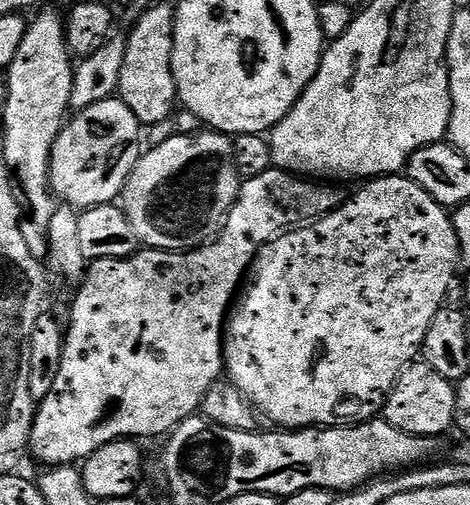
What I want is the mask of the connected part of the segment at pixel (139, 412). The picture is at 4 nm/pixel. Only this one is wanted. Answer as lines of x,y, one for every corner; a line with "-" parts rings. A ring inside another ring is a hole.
273,167
262,171
262,175
247,178
241,184
240,195
232,204
232,210
225,217
218,236
209,241
207,245
202,245
199,249
183,251
144,247
130,257
107,257
101,261
91,262
79,282
80,290
77,291
76,298
72,301
72,322
66,325
64,354
62,355
62,367
58,367
58,379
54,379
52,393
46,395
46,399
36,405
36,418
32,420
32,434
28,440
31,456
36,456
44,464
44,467
72,467
83,462
85,457
94,455
94,451
98,451
98,447
106,447
106,443
125,439
141,439
140,437
162,436
161,438
163,438
165,435
171,434
172,430
183,423
187,417
193,416
203,406
206,391
210,391
212,384
221,380
222,374
225,372
224,330
228,314
238,290
245,284
246,274
251,270
257,253
263,245
267,245
281,233
293,227
303,227
311,222
319,221
327,213
334,212
346,200
346,193
340,189
343,188
336,183
309,179
303,175
287,173
284,169

